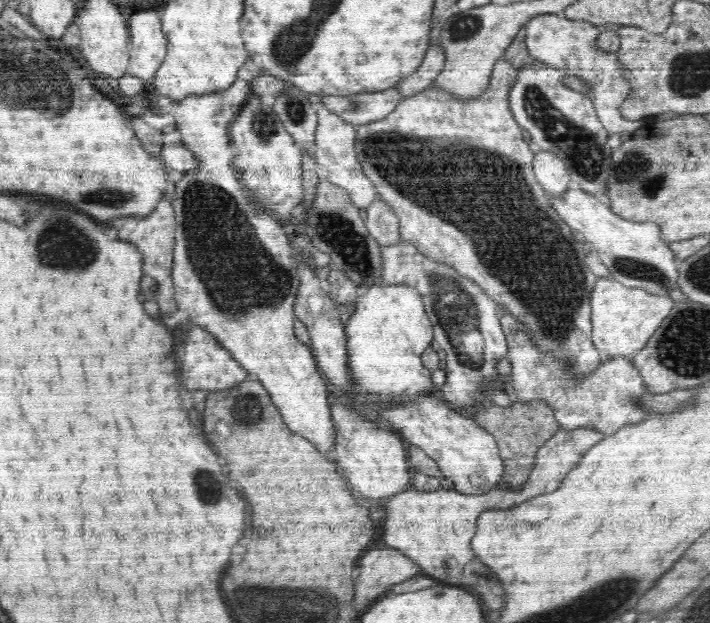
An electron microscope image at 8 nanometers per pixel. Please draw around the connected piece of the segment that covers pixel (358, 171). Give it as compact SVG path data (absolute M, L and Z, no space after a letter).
M324 104L317 105L316 109L319 122L315 132L315 162L328 170L328 181L331 184L344 188L348 191L351 202L358 209L367 211L377 198L377 192L356 159L356 126L342 120L337 114L324 107Z

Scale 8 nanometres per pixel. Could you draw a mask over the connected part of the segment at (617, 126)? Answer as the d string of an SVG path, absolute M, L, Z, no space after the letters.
M564 12L543 14L532 17L525 27L525 43L530 56L540 64L556 68L570 76L581 78L589 88L588 97L592 101L604 128L609 134L618 132L632 132L640 128L640 124L630 122L620 116L620 104L624 104L632 94L630 79L622 69L622 61L615 53L602 52L596 46L596 39L600 34L599 27L594 23L569 19Z

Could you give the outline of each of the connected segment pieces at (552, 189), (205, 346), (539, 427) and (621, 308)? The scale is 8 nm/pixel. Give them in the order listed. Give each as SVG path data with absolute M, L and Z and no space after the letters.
M538 152L534 158L533 170L537 182L549 198L563 195L569 188L571 179L566 166L554 154Z
M194 326L188 334L184 343L184 354L182 356L182 382L188 391L208 390L210 393L230 389L231 386L240 385L243 380L250 377L229 352L221 348L216 338L209 336L204 328Z
M513 400L508 407L501 407L492 403L483 406L483 409L476 409L468 416L498 440L499 453L507 466L499 487L506 490L520 490L524 486L524 482L528 480L529 474L534 469L539 448L544 446L544 443L554 437L561 429L556 417L552 414L552 408L543 402L519 404Z
M611 277L599 278L591 294L591 337L594 346L604 358L624 357L625 360L632 360L675 305L669 296L653 296L642 289L623 286Z

